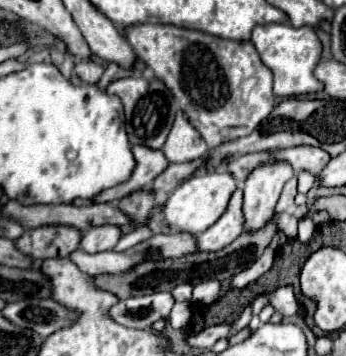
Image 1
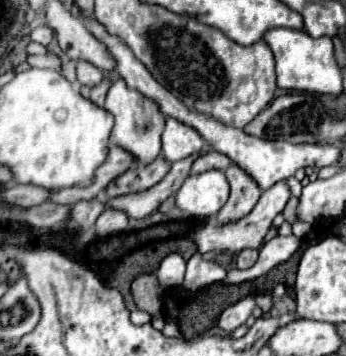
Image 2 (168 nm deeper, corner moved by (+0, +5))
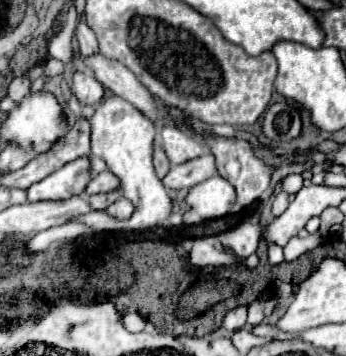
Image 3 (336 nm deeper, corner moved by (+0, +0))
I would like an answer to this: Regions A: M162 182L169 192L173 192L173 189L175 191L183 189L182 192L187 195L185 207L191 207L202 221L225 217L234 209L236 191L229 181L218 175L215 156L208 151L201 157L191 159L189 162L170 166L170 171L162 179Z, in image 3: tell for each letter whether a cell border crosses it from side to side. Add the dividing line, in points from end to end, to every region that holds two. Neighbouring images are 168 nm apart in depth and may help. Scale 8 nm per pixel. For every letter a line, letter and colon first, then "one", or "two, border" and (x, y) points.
A: two, border (217, 174), (209, 176), (184, 191)

